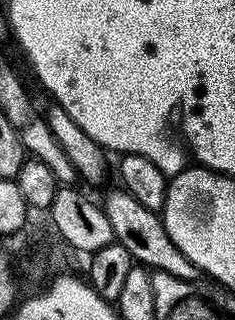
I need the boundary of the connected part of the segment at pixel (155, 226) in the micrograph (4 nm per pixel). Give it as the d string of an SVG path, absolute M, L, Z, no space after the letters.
M116 189L106 192L103 209L107 220L111 220L114 239L119 244L123 244L127 252L131 252L134 263L150 271L167 272L167 276L175 276L179 280L198 281L199 271L195 268L195 264L191 264L191 260L187 260L187 256L183 256L183 252L179 252L179 248L175 248L171 236L167 236L167 228L163 224L160 213L151 208L143 208L143 204L139 204L139 200L135 200L135 196L131 196L128 190Z

